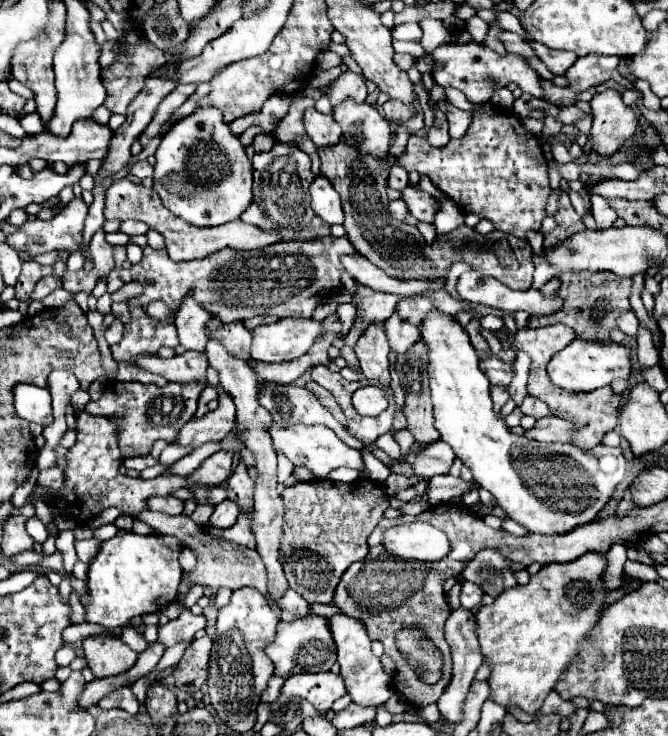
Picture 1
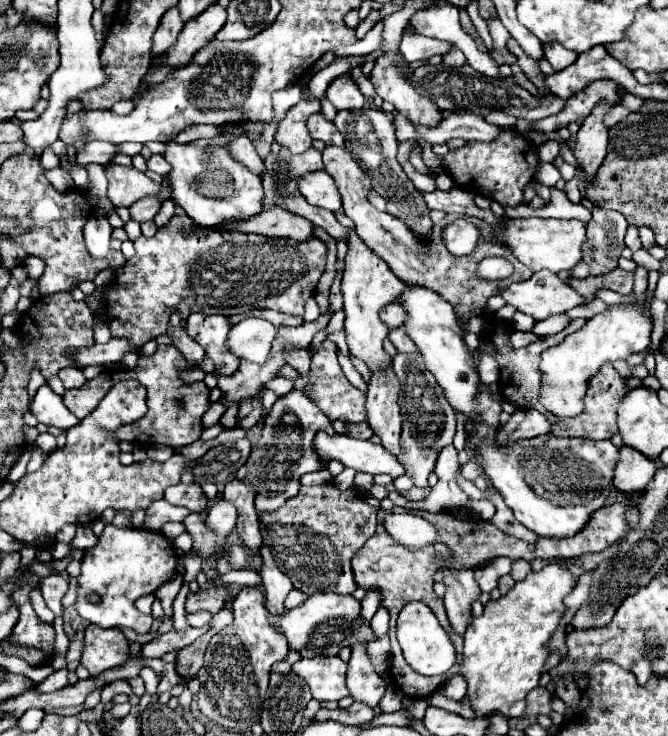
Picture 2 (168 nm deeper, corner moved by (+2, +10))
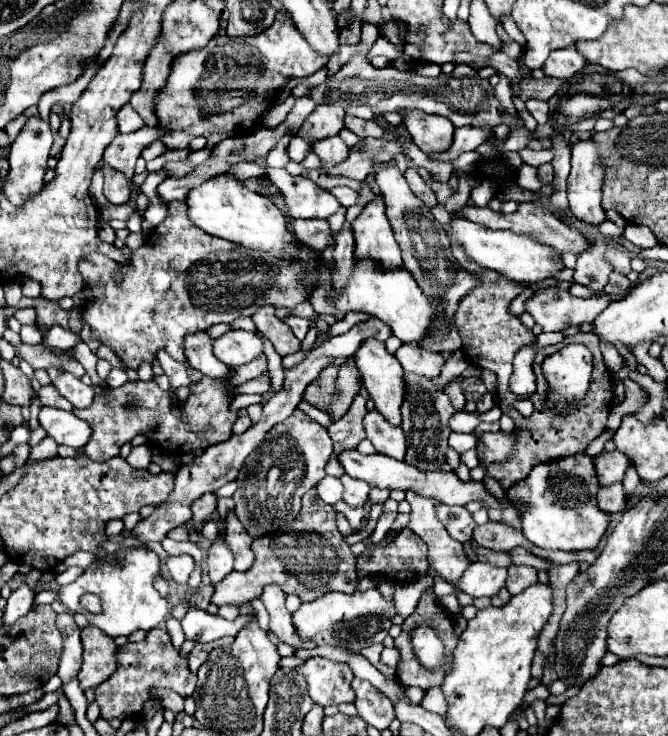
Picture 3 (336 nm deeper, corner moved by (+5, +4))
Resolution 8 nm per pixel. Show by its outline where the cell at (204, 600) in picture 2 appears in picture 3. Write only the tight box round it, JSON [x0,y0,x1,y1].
[211,488,357,606]

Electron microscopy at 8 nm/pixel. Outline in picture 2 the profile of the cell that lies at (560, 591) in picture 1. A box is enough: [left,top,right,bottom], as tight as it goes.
[460,564,576,718]

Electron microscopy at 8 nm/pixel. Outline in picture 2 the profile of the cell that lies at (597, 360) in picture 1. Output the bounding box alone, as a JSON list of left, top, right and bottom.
[541,302,652,418]

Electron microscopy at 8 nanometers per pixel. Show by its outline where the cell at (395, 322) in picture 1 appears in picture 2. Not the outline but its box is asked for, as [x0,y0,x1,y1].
[388,328,418,354]

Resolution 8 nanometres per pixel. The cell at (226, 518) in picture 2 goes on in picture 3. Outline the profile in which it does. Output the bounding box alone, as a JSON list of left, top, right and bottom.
[207,534,233,584]

